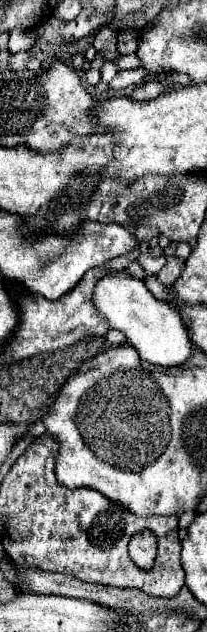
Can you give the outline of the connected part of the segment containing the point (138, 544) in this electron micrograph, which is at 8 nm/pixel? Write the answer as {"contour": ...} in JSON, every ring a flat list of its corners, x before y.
{"contour":[[148,530,138,532,128,546,128,554,132,558,132,562,140,568,150,572,154,566,154,558,156,558,156,538,154,534,150,534]]}

